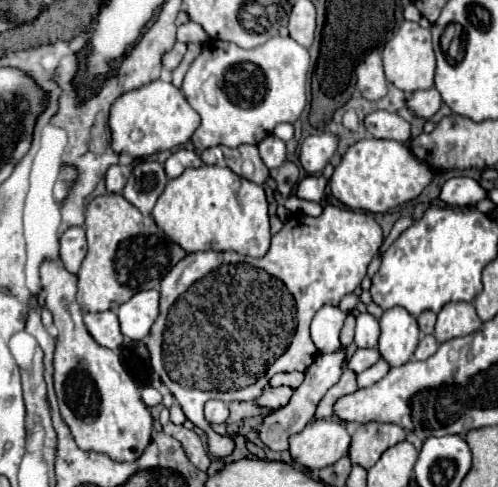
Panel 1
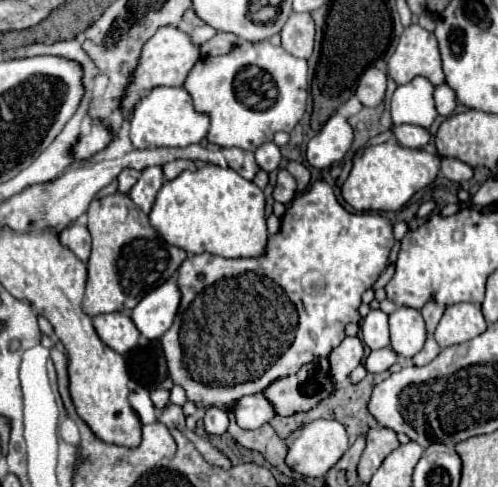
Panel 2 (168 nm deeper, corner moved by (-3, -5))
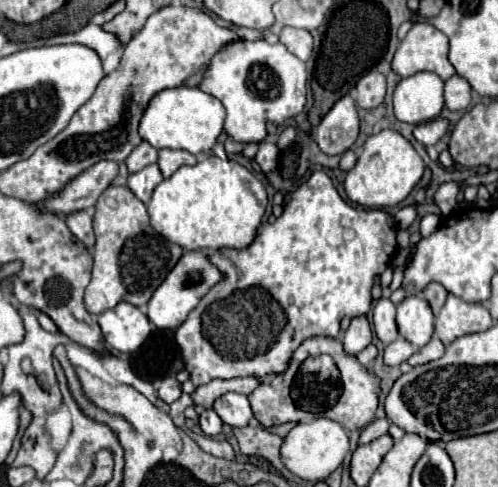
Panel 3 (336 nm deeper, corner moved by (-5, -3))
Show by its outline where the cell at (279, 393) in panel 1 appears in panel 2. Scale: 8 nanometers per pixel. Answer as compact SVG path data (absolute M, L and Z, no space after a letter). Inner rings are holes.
M253 394L239 400L235 408L235 416L241 428L253 430L269 422L275 416L275 410L273 410L273 404L265 398L265 394Z

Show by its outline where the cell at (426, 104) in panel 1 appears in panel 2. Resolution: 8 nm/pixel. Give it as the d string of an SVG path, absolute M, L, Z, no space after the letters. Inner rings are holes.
M447 84L437 86L435 92L433 92L433 98L435 98L435 108L441 116L449 116L457 106L457 98L455 98L453 90Z

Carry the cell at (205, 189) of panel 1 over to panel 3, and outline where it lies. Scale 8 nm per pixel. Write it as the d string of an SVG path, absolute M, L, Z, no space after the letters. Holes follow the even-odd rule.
M207 156L195 166L183 166L159 182L147 204L151 226L169 242L185 250L215 252L219 248L245 248L257 234L267 208L267 192L259 178L235 160Z

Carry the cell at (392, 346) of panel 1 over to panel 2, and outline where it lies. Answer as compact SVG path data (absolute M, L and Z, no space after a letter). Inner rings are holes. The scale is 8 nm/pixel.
M401 306L389 316L391 348L403 356L413 358L425 342L425 322L419 310Z

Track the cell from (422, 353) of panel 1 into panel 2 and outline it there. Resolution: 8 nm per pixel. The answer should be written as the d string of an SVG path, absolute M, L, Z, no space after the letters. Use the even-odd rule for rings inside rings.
M429 336L427 342L425 342L425 346L423 346L423 350L421 350L419 354L415 354L415 356L411 358L411 362L413 362L415 366L425 366L425 364L429 364L439 352L441 352L441 346L435 342L433 336Z

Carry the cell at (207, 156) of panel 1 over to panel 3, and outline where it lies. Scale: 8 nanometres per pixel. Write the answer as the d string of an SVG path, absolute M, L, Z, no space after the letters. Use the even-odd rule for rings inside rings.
M101 160L81 172L77 178L73 178L59 194L45 198L39 208L43 212L61 212L71 214L77 210L87 210L95 206L101 192L113 182L117 176L117 162Z

